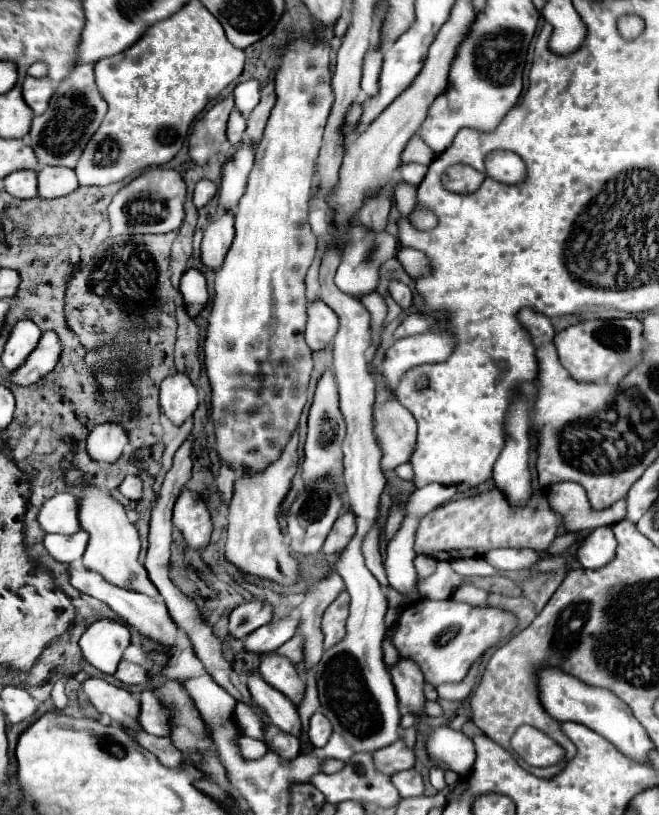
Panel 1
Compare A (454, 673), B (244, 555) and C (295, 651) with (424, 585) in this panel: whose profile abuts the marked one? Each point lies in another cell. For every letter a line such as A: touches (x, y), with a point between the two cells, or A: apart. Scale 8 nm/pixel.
A: touches (436, 599)
B: apart
C: apart

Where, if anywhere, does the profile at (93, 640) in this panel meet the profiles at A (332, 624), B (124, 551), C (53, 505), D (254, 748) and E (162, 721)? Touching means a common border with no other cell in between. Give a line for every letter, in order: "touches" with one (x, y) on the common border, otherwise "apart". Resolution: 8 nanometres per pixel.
A: apart
B: apart
C: apart
D: apart
E: apart

